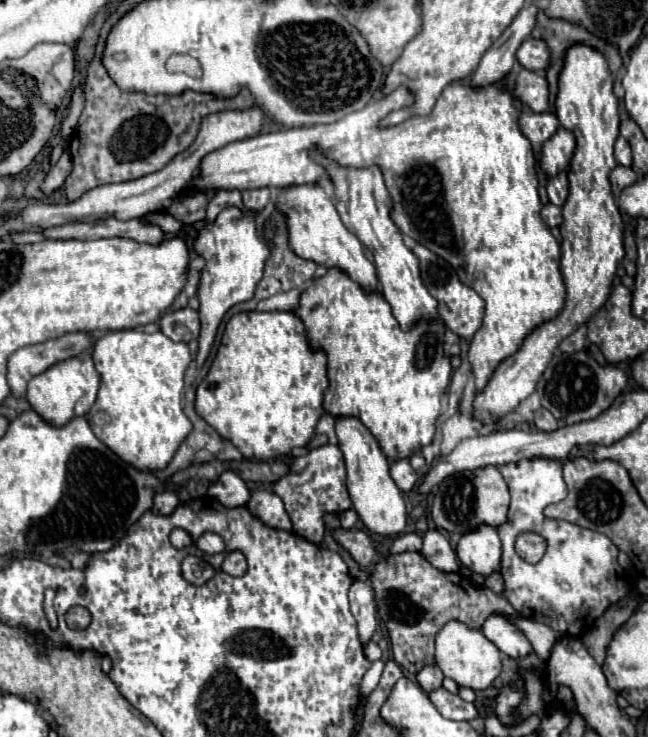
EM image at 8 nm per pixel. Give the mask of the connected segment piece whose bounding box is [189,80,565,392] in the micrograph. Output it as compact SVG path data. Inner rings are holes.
M503 80L499 84L493 84L493 86L485 86L481 90L473 90L469 86L465 86L463 82L453 82L451 86L445 88L445 92L439 96L435 108L431 114L427 116L413 116L397 126L391 126L391 128L377 128L379 120L385 118L391 110L397 110L397 108L403 108L403 106L409 106L413 102L413 96L407 88L397 88L393 94L389 96L383 96L379 100L375 100L373 104L365 106L363 110L359 112L351 112L347 114L345 118L333 122L333 124L315 124L315 126L309 126L309 128L283 128L283 130L277 130L277 132L269 132L269 134L259 134L259 136L253 136L253 138L247 138L247 140L239 140L239 142L231 142L227 146L223 146L221 150L215 150L211 152L205 160L203 160L203 174L191 182L189 188L195 188L195 190L209 190L209 188L221 188L221 190L247 190L247 188L289 188L289 186L301 186L301 184L319 184L323 178L329 178L327 174L327 168L319 162L315 162L313 158L313 152L343 166L343 168L367 168L367 166L379 166L381 172L383 172L383 178L385 178L385 186L389 190L389 196L393 200L393 208L391 208L391 218L393 222L397 224L397 228L411 236L415 242L427 246L431 252L435 252L437 256L445 258L457 272L459 280L465 284L469 284L483 300L485 300L485 318L483 318L483 326L475 332L473 340L471 340L471 346L469 346L469 364L473 368L473 374L475 374L475 384L477 384L477 392L481 392L489 378L493 376L495 368L509 356L513 356L523 340L527 338L527 334L531 334L535 328L539 328L541 324L557 318L565 306L565 284L563 284L563 276L561 276L561 270L559 270L559 258L561 258L561 248L559 248L559 242L555 240L555 236L549 232L549 228L545 226L545 222L541 220L539 212L541 212L541 202L539 202L539 194L537 194L537 172L535 172L535 156L533 156L533 150L531 150L531 144L529 140L519 132L519 126L517 126L517 118L519 118L519 110L515 108L513 104L513 94L511 94L511 84L509 80Z

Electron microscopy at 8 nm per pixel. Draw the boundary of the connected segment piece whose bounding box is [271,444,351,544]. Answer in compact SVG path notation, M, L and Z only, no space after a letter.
M325 444L325 446L319 446L307 452L301 458L295 458L289 472L277 482L273 482L271 492L283 500L285 510L293 522L293 532L297 536L303 536L319 544L323 538L323 530L325 530L323 516L341 514L351 508L351 498L349 498L345 482L347 482L347 474L345 474L343 452L339 450L339 446Z

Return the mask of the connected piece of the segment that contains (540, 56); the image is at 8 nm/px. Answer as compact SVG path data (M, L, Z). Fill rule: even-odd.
M527 38L523 40L523 44L519 46L519 50L515 52L517 62L527 68L527 70L543 70L549 64L549 52L547 46L543 44L543 40L535 40L535 38Z

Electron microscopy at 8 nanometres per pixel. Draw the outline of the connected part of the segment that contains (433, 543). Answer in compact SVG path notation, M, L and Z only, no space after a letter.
M429 530L423 536L423 548L421 554L429 560L431 566L435 566L441 572L457 572L457 556L449 542L443 538L439 530Z

